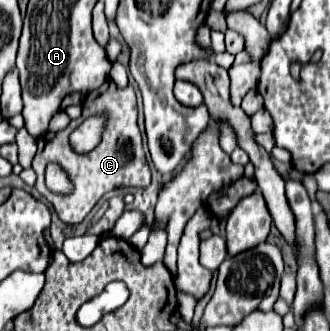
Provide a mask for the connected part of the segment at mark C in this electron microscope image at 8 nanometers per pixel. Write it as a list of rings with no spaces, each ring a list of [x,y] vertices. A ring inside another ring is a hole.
[[[107,79],[99,89],[95,89],[93,93],[85,95],[83,99],[83,113],[79,119],[71,121],[69,127],[65,127],[59,133],[45,133],[37,139],[39,143],[39,151],[33,159],[33,171],[37,173],[37,193],[49,203],[53,205],[55,213],[59,215],[59,219],[65,219],[65,223],[73,221],[73,225],[81,223],[85,219],[85,215],[91,211],[91,207],[105,195],[105,191],[111,189],[119,189],[119,187],[147,187],[151,183],[151,171],[145,153],[143,153],[143,145],[141,145],[141,133],[137,127],[137,99],[135,99],[135,91],[131,85],[119,89],[113,79]],[[97,111],[107,111],[109,113],[109,121],[103,133],[101,143],[87,155],[77,155],[69,149],[69,133],[91,113]],[[45,163],[61,163],[66,173],[69,173],[69,179],[73,183],[73,193],[69,197],[57,197],[51,191],[47,191],[45,183],[43,183],[43,173],[45,173]]]

